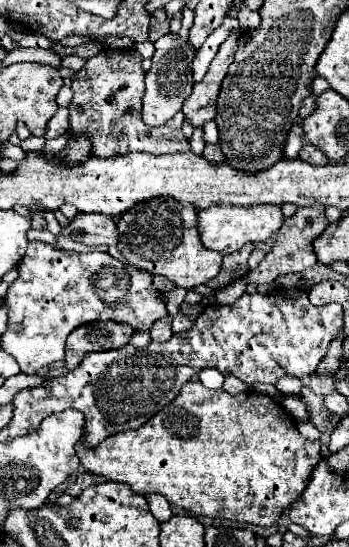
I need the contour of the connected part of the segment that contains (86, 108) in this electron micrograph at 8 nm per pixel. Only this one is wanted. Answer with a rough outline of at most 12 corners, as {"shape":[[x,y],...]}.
{"shape":[[137,50],[103,51],[73,76],[71,138],[93,156],[189,150],[141,122]]}

